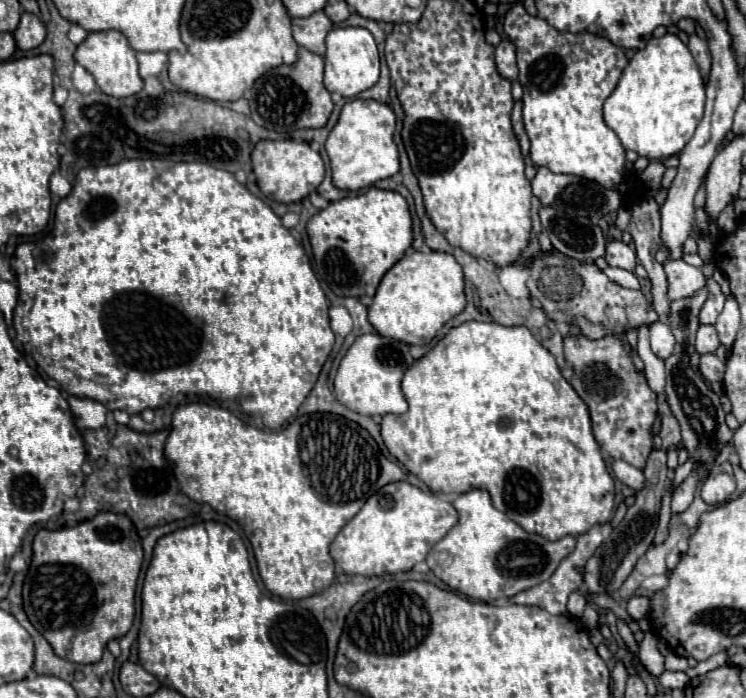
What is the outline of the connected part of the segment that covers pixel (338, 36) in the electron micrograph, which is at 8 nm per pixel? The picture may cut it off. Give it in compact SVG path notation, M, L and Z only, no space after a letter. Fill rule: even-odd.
M335 27L327 37L325 53L325 87L343 97L355 97L373 87L379 79L379 51L373 35L363 27Z

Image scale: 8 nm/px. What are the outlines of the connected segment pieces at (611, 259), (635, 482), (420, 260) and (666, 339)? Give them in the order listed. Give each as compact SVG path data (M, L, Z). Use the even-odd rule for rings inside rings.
M611 241L607 245L605 261L611 267L621 267L621 269L627 269L627 271L635 271L635 265L637 265L635 251L629 245L625 245L623 241Z
M615 461L613 471L615 471L617 479L621 479L627 487L631 487L635 491L641 491L645 487L645 475L641 469L637 469L625 461Z
M409 249L381 279L373 305L369 307L369 321L377 333L405 341L407 345L429 345L435 333L457 317L467 305L465 279L461 265L449 253L421 253Z
M657 321L651 325L651 351L659 357L659 359L665 359L669 357L669 353L673 353L673 345L675 345L675 339L673 339L673 333L671 329Z

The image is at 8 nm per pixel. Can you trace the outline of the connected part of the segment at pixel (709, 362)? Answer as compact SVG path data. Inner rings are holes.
M703 355L701 357L701 367L699 371L703 373L703 377L711 383L715 381L723 381L725 375L725 363L721 359L717 359L717 355Z

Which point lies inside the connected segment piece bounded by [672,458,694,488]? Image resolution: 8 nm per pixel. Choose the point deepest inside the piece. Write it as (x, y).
(681, 472)

